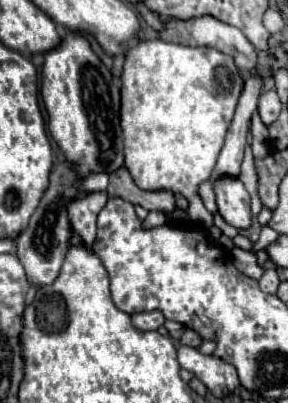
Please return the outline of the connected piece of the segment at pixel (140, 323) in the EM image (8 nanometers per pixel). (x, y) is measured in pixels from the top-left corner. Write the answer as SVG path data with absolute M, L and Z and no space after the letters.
M152 310L152 312L138 312L132 316L132 324L138 330L158 330L164 324L164 314L160 310Z

